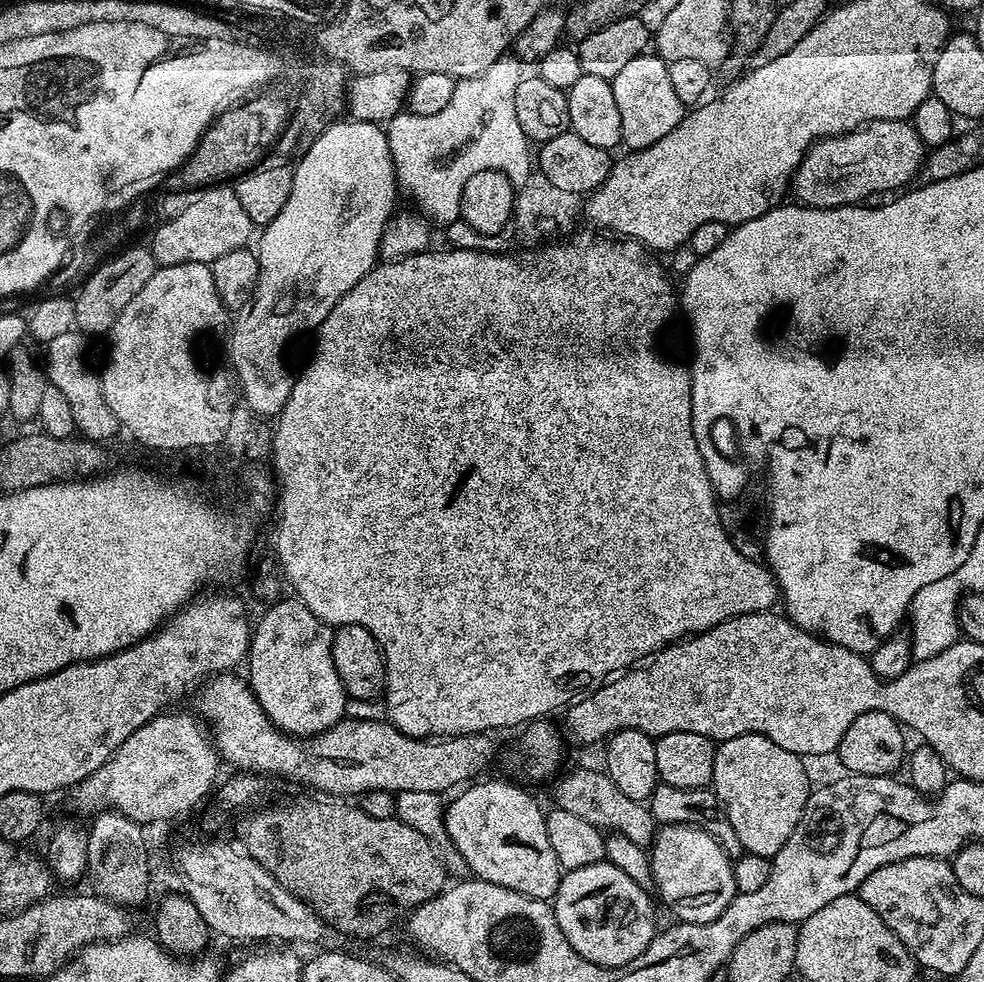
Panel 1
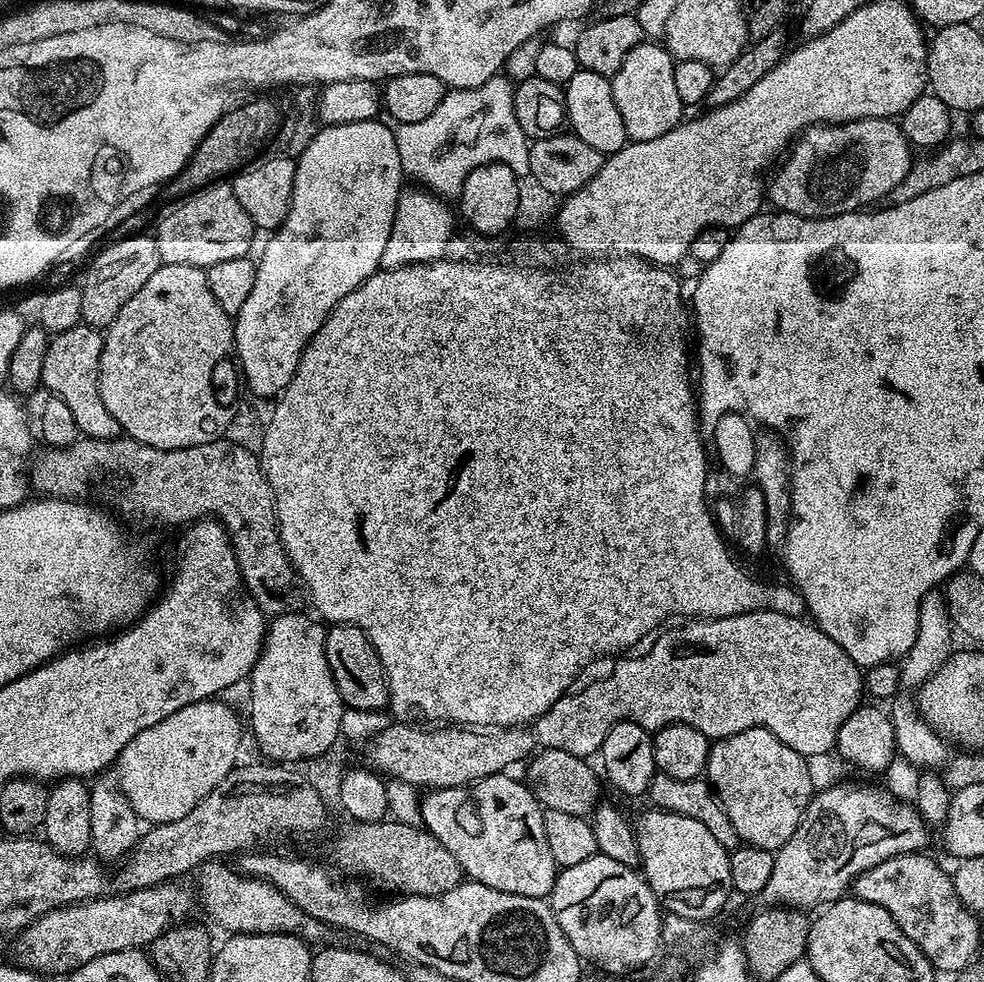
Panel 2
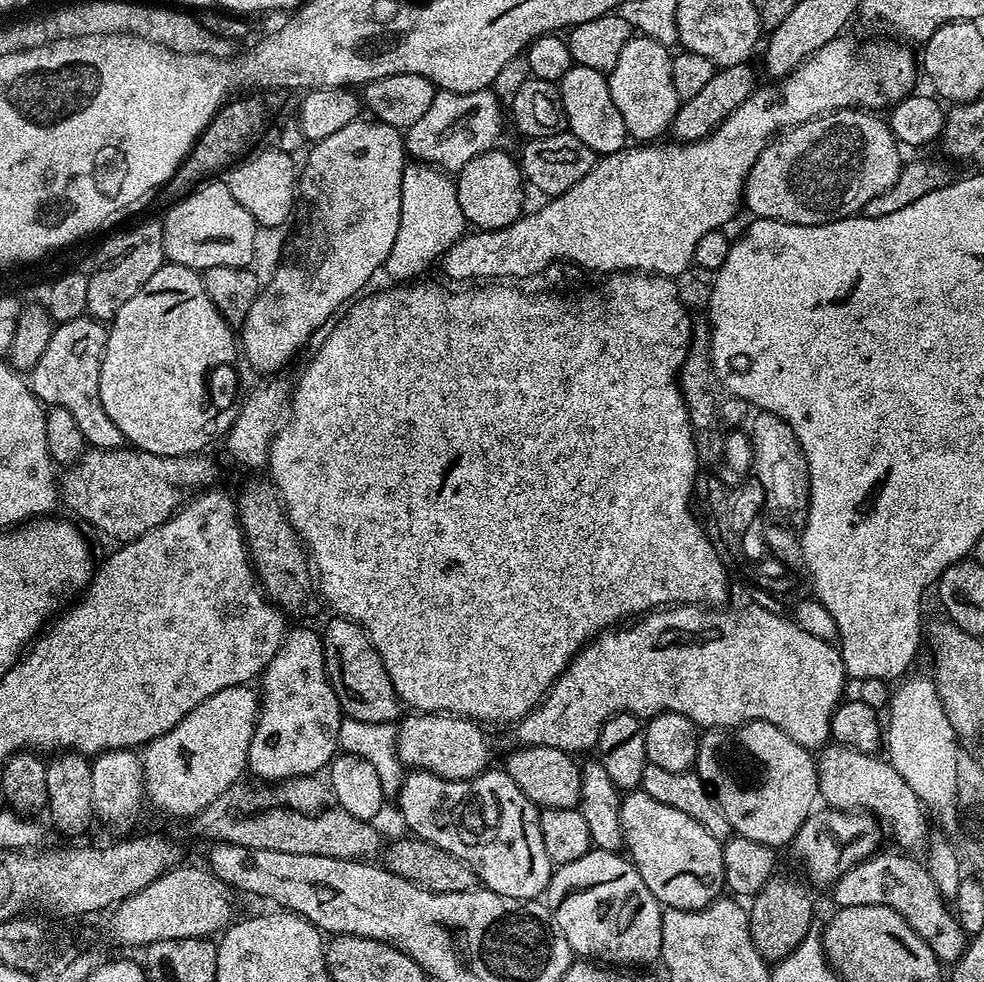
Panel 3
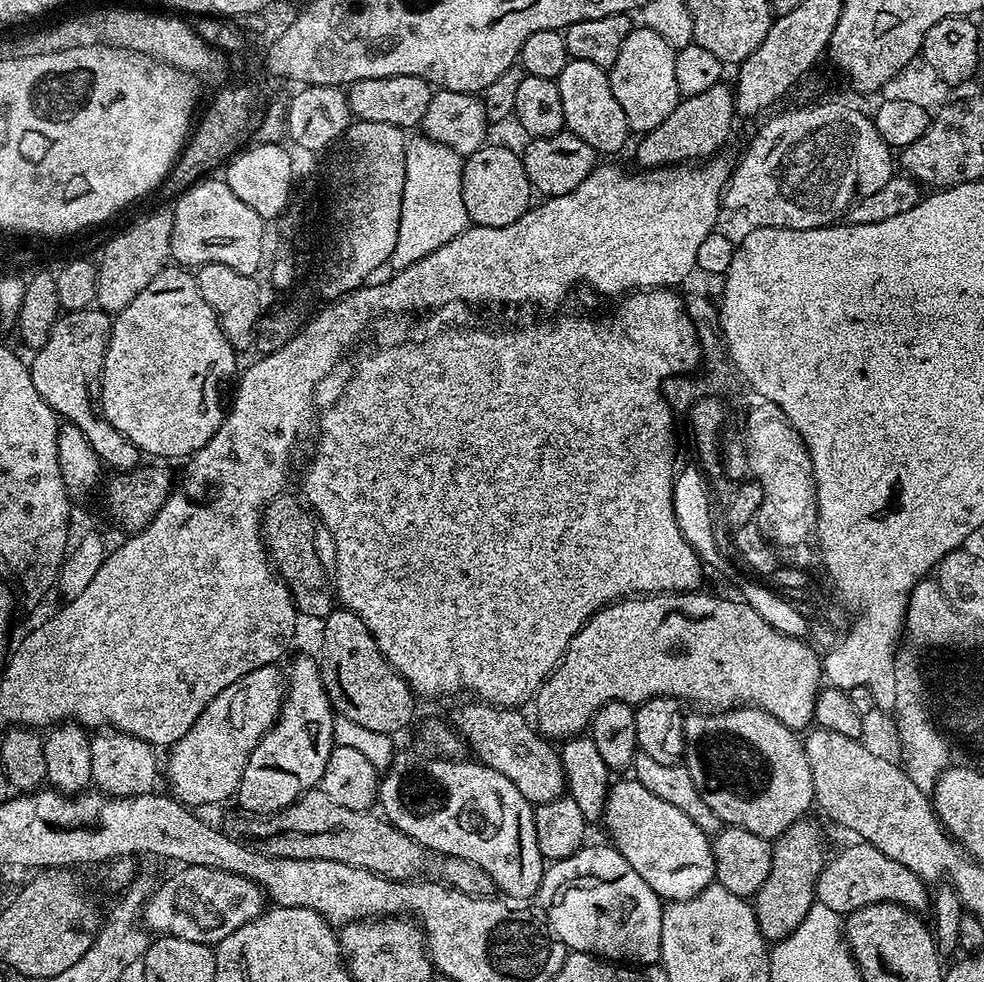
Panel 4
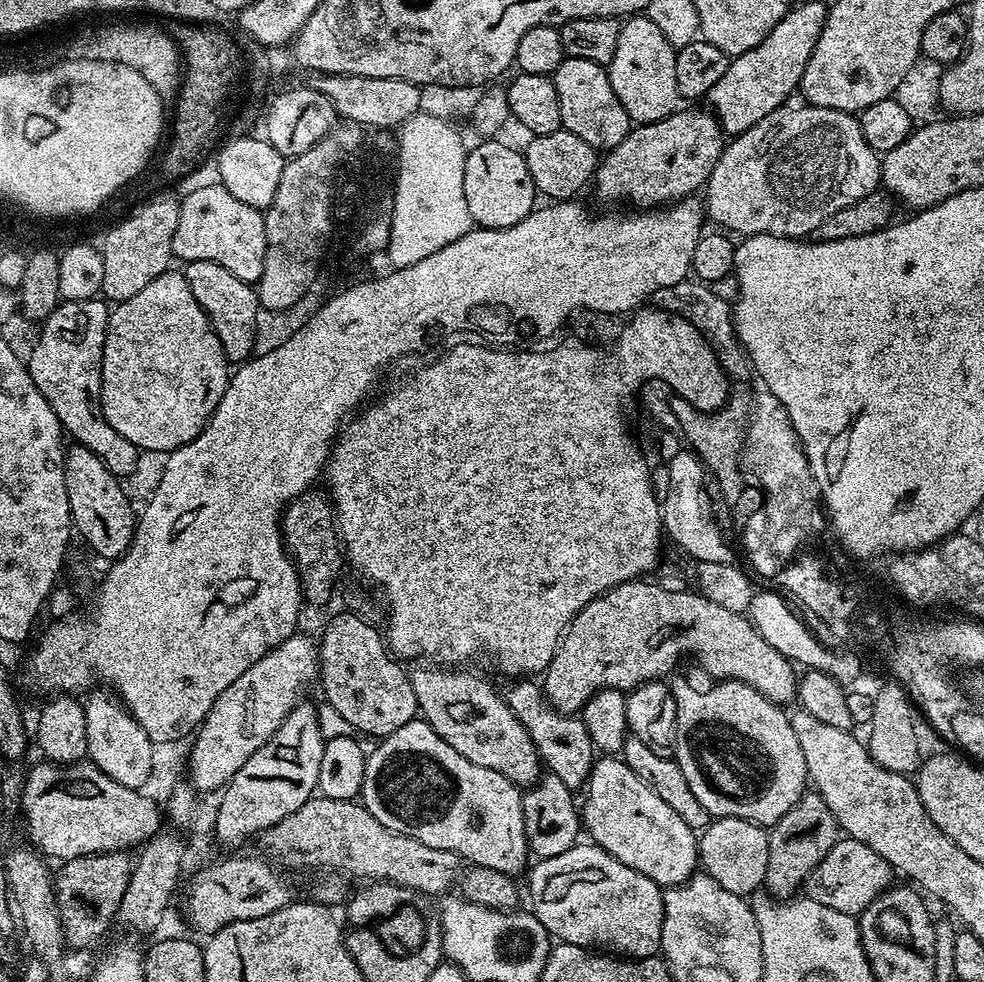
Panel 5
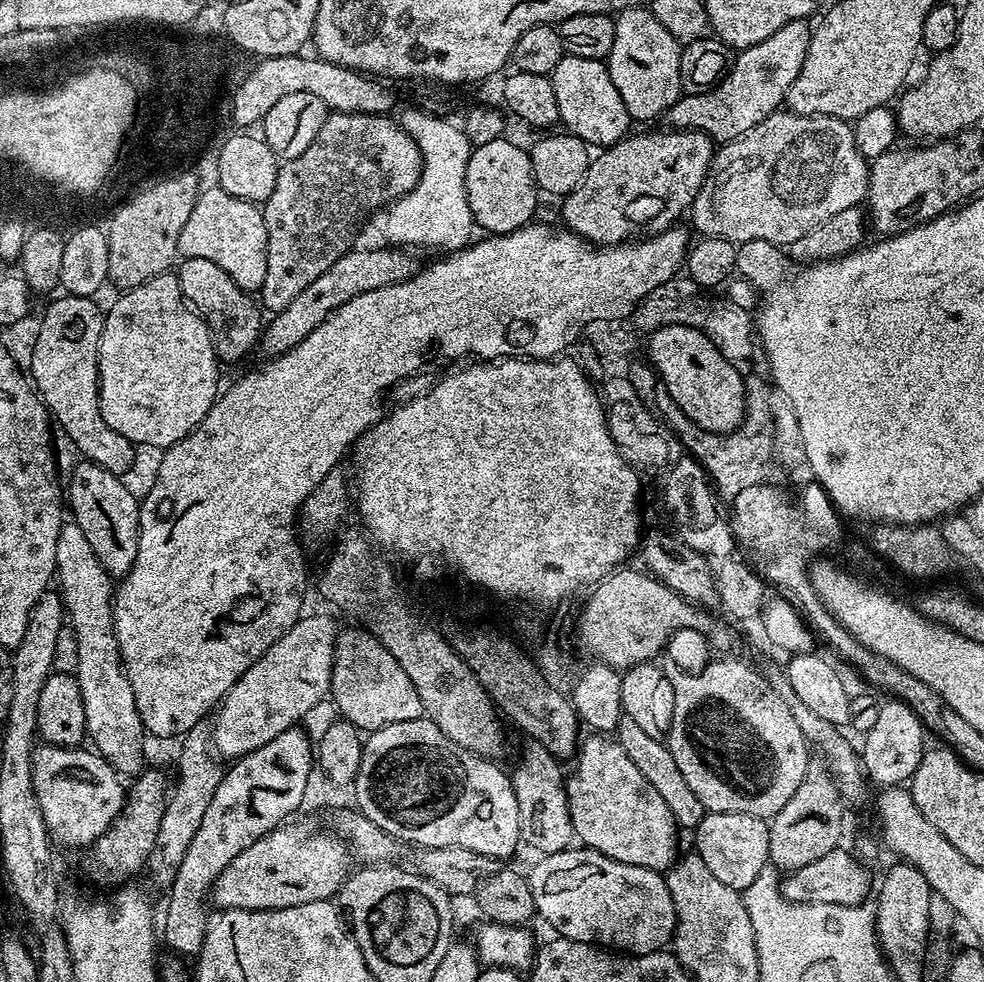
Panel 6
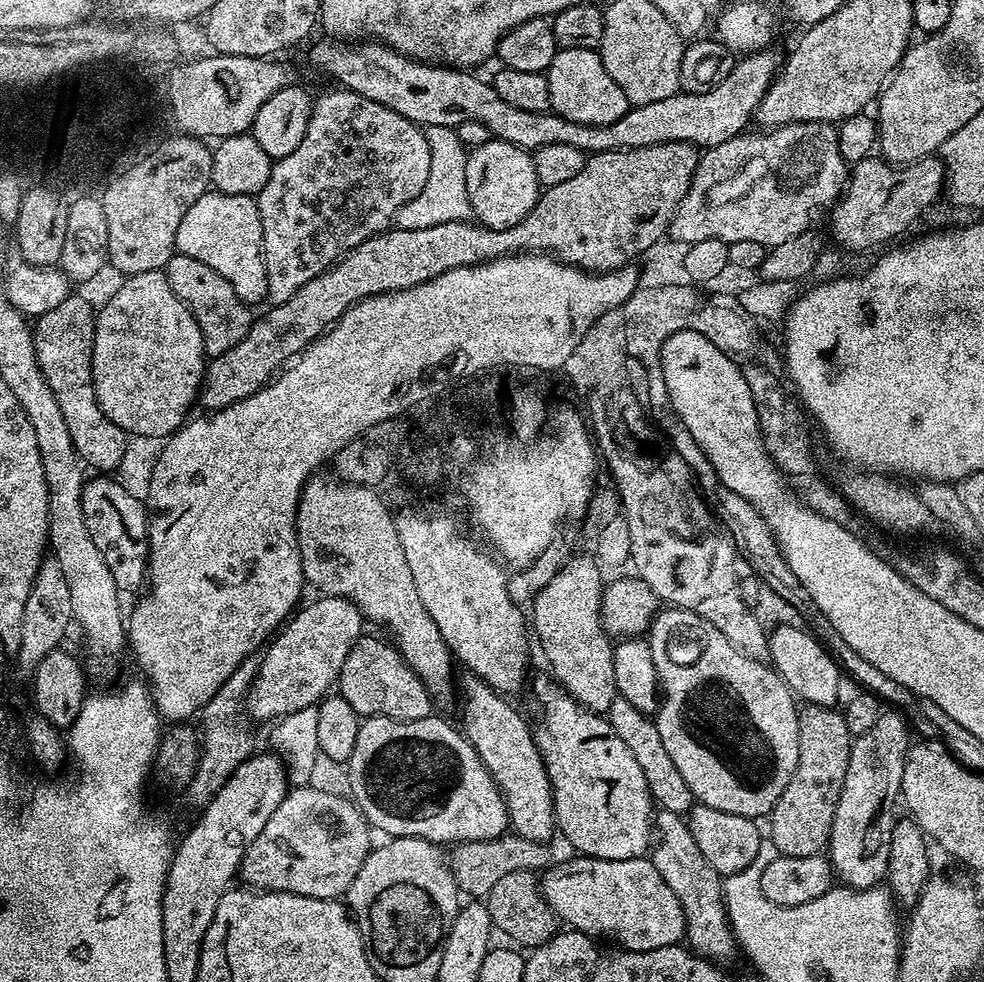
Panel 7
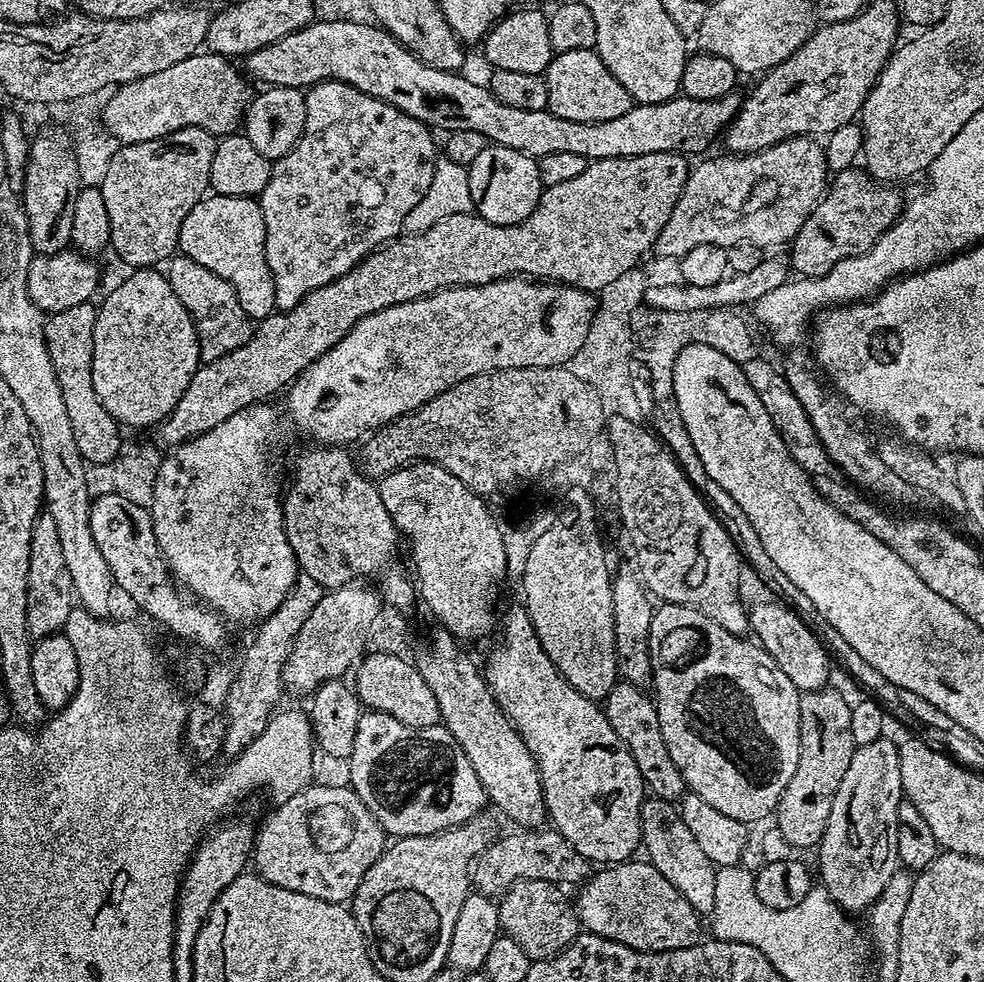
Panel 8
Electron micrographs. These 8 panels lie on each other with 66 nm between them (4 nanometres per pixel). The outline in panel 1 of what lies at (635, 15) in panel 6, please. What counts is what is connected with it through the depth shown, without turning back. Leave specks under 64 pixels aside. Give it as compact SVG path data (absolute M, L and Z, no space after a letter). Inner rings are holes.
M655 54L633 58L611 82L618 115L622 117L622 144L625 149L654 146L658 138L666 138L670 130L679 126L680 119L686 115L686 105L672 89L667 63Z

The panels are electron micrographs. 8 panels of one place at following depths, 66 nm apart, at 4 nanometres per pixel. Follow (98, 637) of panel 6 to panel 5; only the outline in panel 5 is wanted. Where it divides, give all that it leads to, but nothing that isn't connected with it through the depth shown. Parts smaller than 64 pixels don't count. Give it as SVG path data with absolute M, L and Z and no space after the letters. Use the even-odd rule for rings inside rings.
M107 691L95 692L87 697L89 700L84 704L87 759L97 764L102 774L114 778L114 782L138 790L148 780L152 770L152 740L115 695Z

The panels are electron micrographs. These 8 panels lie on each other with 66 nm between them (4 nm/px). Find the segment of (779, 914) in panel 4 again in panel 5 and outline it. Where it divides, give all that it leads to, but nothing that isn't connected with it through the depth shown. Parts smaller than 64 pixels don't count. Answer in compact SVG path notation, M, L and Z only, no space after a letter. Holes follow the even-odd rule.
M805 791L804 797L777 824L771 825L768 834L770 858L766 862L763 887L776 898L795 897L803 889L804 880L812 873L814 866L818 866L818 862L822 862L822 858L826 858L836 844L841 832L834 814L819 793Z

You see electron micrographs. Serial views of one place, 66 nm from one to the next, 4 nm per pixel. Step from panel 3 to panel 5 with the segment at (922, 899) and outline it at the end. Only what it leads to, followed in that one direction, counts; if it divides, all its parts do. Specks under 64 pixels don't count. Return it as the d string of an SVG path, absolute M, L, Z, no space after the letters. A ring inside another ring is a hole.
M840 838L826 854L826 858L822 858L822 862L818 862L818 866L814 866L812 873L805 878L802 892L807 899L822 902L822 906L830 906L830 910L842 910L842 914L859 917L876 898L893 887L892 876L894 877L894 869L870 846L853 839Z

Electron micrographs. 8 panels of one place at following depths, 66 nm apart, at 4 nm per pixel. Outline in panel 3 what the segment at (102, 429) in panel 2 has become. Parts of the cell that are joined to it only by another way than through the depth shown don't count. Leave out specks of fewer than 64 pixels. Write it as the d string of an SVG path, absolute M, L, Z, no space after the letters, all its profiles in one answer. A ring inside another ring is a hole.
M87 314L65 324L56 324L53 336L42 353L42 358L38 359L37 365L30 371L30 387L35 396L40 399L41 404L66 410L74 421L78 422L78 427L82 430L88 446L92 448L123 448L126 441L122 430L118 430L118 426L114 426L114 422L110 422L110 414L106 414L100 397L100 371L107 341L107 327Z

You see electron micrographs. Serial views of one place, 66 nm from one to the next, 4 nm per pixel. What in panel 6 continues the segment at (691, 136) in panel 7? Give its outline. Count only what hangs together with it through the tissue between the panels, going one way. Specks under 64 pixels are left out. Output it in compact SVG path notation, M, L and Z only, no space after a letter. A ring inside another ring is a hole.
M808 20L786 22L786 26L774 30L770 38L743 49L737 55L740 57L731 61L719 84L707 92L681 95L680 100L664 113L663 123L668 123L665 125L672 130L705 132L714 142L733 140L738 138L738 134L746 134L746 130L758 126L758 122L785 103L794 78L798 78L802 70L802 62L806 62L811 37L812 28Z

